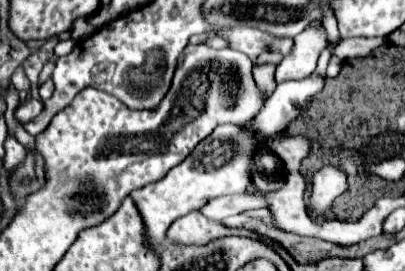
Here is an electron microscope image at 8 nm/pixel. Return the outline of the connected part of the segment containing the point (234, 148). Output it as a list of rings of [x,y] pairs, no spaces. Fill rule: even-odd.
[[[226,124],[218,126],[208,138],[204,138],[184,162],[180,162],[176,168],[172,168],[164,180],[158,180],[156,184],[148,184],[144,188],[138,188],[130,194],[134,200],[142,220],[144,220],[144,238],[146,246],[150,250],[158,250],[160,244],[166,238],[166,230],[170,224],[192,212],[200,210],[208,200],[226,196],[226,194],[240,194],[246,190],[250,174],[248,174],[248,158],[252,156],[254,148],[262,142],[260,134],[250,134],[242,126]]]

